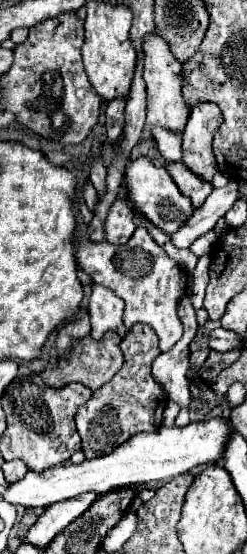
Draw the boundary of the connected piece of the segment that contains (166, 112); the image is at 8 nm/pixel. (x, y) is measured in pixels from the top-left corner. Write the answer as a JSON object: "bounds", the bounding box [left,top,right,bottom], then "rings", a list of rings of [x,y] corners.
{"bounds":[142,32,190,134],"rings":[[[156,32],[142,38],[142,52],[144,52],[144,70],[142,78],[146,82],[146,94],[148,94],[148,108],[146,108],[146,126],[154,128],[166,128],[174,134],[182,134],[190,108],[182,98],[182,76],[180,76],[180,62],[170,52],[166,40],[158,36]]]}

